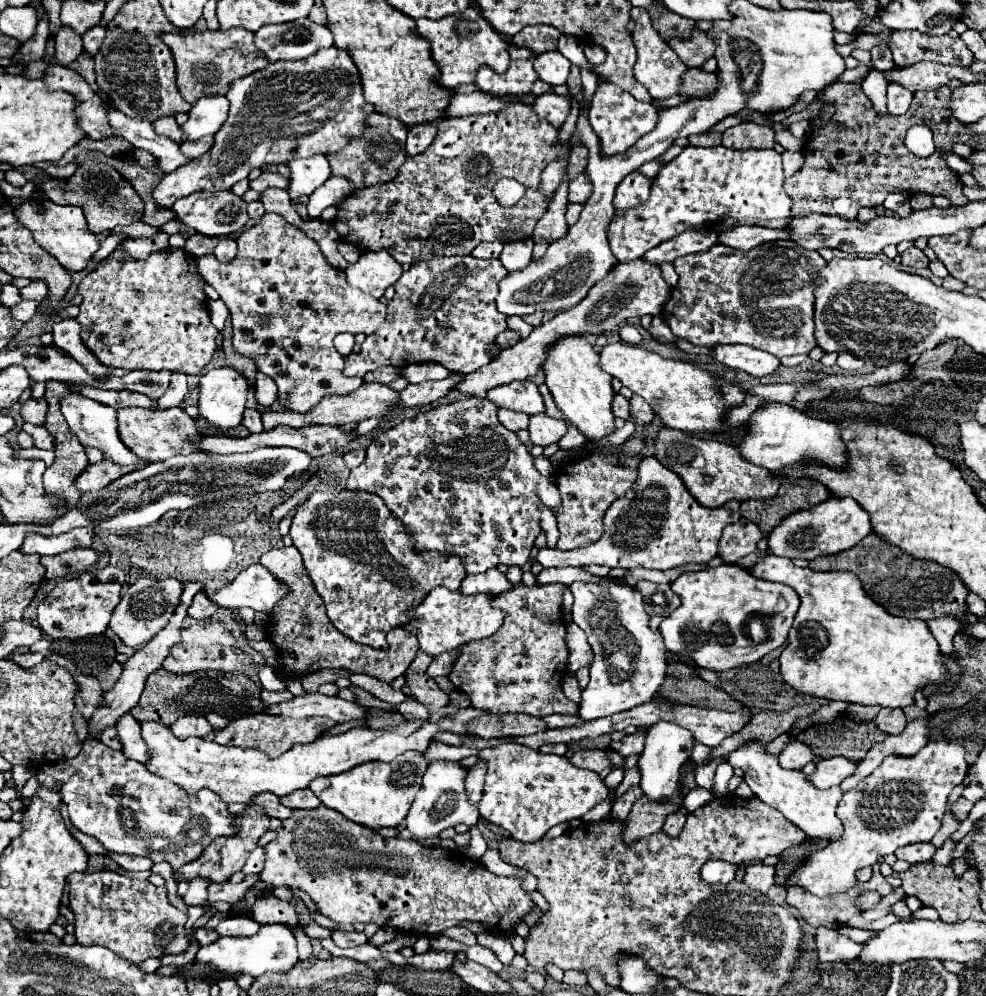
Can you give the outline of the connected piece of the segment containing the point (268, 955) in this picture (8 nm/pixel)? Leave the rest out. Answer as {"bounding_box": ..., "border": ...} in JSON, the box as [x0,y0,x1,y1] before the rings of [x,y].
{"bounding_box":[196,923,300,979],"border":[[[286,923],[262,925],[256,935],[220,937],[218,941],[201,947],[196,954],[196,962],[212,966],[216,971],[226,973],[226,975],[250,975],[254,979],[268,973],[268,971],[288,973],[300,961],[298,949],[296,949],[296,937],[292,933],[292,927]]]}

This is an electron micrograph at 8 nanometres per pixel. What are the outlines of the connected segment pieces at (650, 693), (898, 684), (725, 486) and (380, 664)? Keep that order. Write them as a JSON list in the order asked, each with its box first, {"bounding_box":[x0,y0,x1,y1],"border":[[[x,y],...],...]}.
[{"bounding_box":[570,577,666,721],"border":[[[596,577],[590,581],[576,581],[570,585],[570,591],[574,595],[572,605],[572,619],[574,623],[586,633],[588,643],[594,651],[594,663],[590,665],[590,683],[586,689],[582,689],[582,703],[578,715],[582,721],[594,721],[598,717],[608,717],[618,711],[632,709],[636,705],[648,703],[656,697],[660,685],[666,679],[666,647],[662,643],[662,637],[658,631],[652,631],[648,627],[648,613],[644,611],[642,595],[628,583],[612,577]]]},{"bounding_box":[750,555,948,707],"border":[[[768,555],[750,569],[756,577],[784,583],[800,595],[800,609],[796,613],[794,625],[788,633],[788,645],[780,653],[778,661],[782,665],[782,679],[800,693],[814,695],[830,701],[848,701],[858,705],[882,705],[882,707],[908,707],[914,703],[914,691],[926,683],[936,683],[948,679],[944,665],[940,663],[938,641],[928,631],[926,621],[902,619],[890,615],[882,605],[878,605],[870,595],[864,593],[862,583],[850,571],[818,573],[810,567],[796,567],[786,557]]]},{"bounding_box":[654,425,780,509],"border":[[[662,425],[656,435],[654,447],[656,447],[654,457],[684,481],[686,489],[700,505],[710,509],[724,505],[732,499],[746,501],[758,497],[774,497],[774,493],[780,487],[780,477],[774,471],[746,463],[746,459],[742,459],[738,451],[734,451],[734,447],[730,447],[728,443],[720,443],[714,439],[700,439],[688,435],[686,431]]]},{"bounding_box":[260,545,418,683],"border":[[[294,545],[268,551],[266,555],[262,555],[260,563],[268,567],[274,575],[278,575],[278,579],[282,579],[292,591],[290,599],[286,599],[286,603],[280,603],[280,607],[274,609],[276,617],[272,621],[272,643],[278,647],[280,663],[284,665],[284,671],[286,671],[282,673],[284,677],[290,677],[290,673],[304,675],[310,671],[336,667],[336,669],[346,669],[350,673],[366,673],[370,677],[390,683],[392,679],[406,673],[408,665],[412,663],[418,651],[418,641],[414,639],[414,635],[410,635],[402,627],[396,627],[388,635],[386,651],[374,649],[370,645],[360,645],[330,623],[326,615],[326,607],[302,565],[300,551]]]}]

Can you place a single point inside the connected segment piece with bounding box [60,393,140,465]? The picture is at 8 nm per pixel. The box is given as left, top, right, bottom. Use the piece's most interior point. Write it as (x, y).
(95, 425)

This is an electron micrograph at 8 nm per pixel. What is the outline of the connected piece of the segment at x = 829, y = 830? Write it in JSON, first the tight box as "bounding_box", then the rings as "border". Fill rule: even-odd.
{"bounding_box":[728,741,842,841],"border":[[[748,741],[742,743],[738,749],[734,749],[728,755],[728,763],[744,771],[744,779],[754,791],[754,795],[768,803],[770,807],[778,809],[790,823],[800,827],[808,839],[828,839],[834,841],[842,835],[842,821],[836,815],[838,801],[842,799],[840,787],[830,787],[830,789],[818,789],[814,783],[808,781],[808,775],[804,771],[794,771],[794,769],[784,769],[778,765],[778,757],[766,751],[766,745],[760,741]]]}

